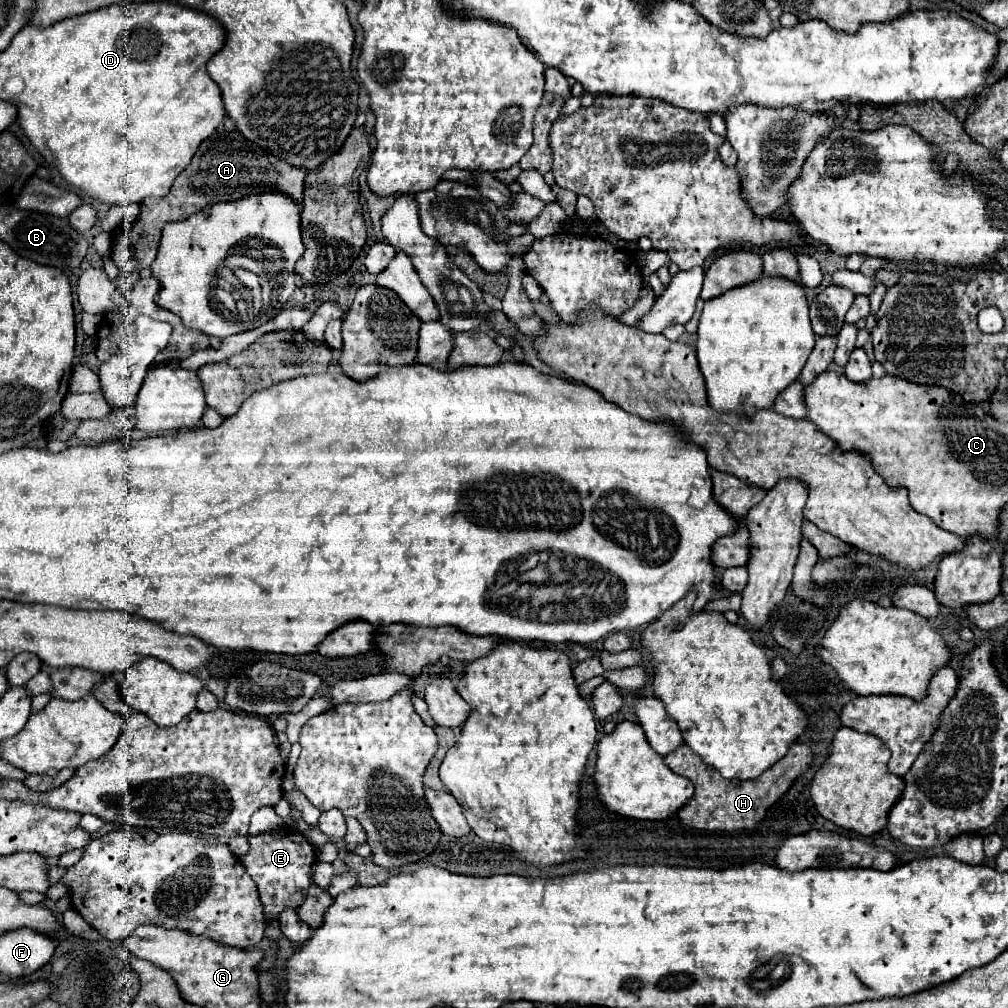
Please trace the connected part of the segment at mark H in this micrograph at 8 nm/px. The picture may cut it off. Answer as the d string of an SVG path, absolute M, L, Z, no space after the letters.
M793 742L789 746L789 752L771 766L771 770L767 768L757 780L745 782L727 782L727 780L715 780L715 770L705 768L705 764L699 760L699 756L695 756L691 752L691 748L687 744L681 744L677 750L669 752L665 758L665 764L679 774L691 774L691 782L695 784L695 794L693 798L679 808L677 818L679 822L683 822L689 828L697 828L697 830L709 830L709 832L733 832L733 830L745 830L745 828L753 828L767 812L769 806L773 806L785 792L787 788L793 784L793 780L807 770L807 766L811 764L811 750L801 744L801 742Z

